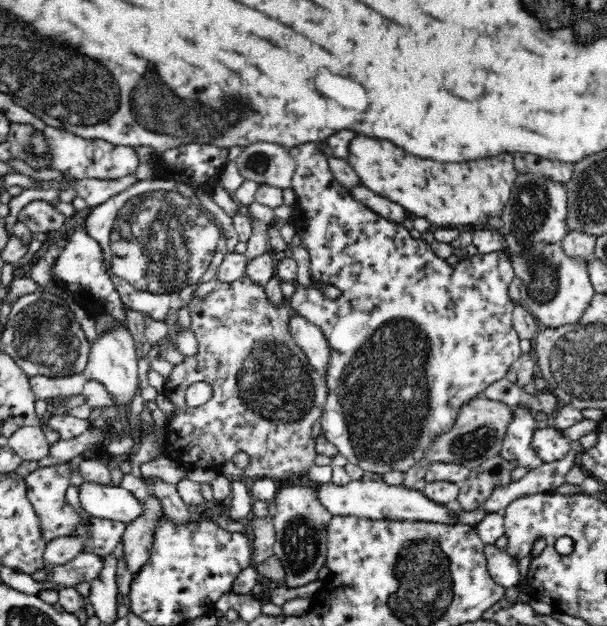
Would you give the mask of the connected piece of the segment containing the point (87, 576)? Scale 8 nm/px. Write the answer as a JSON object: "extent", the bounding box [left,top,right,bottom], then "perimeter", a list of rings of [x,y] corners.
{"extent":[46,552,104,588],"perimeter":[[[80,552],[64,565],[46,564],[48,582],[58,584],[61,588],[74,587],[83,582],[92,582],[102,571],[104,560],[94,553]]]}

